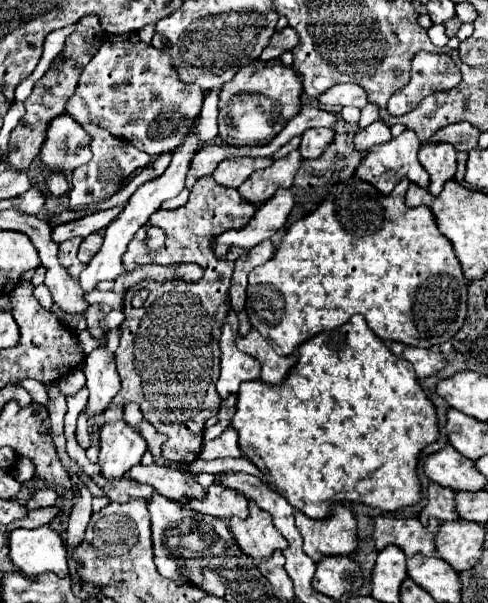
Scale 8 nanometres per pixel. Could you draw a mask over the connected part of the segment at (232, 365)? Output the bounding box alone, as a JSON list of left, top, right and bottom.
[216,310,260,398]

